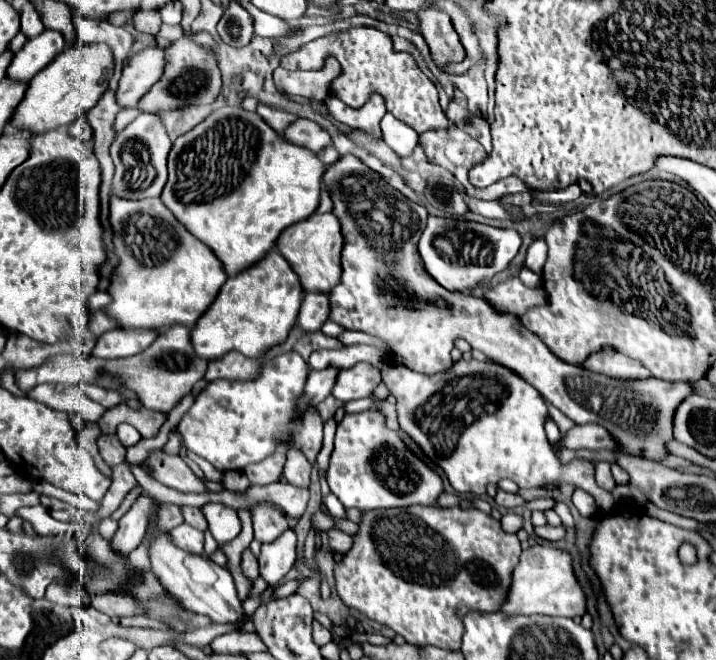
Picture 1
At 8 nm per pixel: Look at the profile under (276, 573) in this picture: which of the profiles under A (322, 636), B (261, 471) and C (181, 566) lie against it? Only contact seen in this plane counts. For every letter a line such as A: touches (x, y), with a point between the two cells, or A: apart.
A: apart
B: apart
C: apart

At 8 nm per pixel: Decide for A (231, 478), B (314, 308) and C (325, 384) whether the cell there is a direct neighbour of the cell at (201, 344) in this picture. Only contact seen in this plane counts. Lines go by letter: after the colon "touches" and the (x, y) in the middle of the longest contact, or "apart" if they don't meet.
A: apart
B: touches (298, 309)
C: apart

